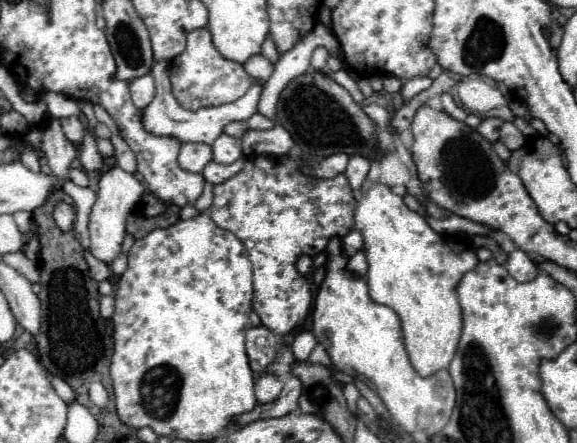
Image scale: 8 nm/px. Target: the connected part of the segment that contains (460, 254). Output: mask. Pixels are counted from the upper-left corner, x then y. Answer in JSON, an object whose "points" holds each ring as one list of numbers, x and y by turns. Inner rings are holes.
{"points":[[382,183,374,185,356,205,354,227,364,237,370,297,398,313,412,367,420,377,448,369,462,331,456,283,466,271,478,265,472,245,458,237,444,237,432,231,422,215,410,211,402,203,402,197,394,195]]}

